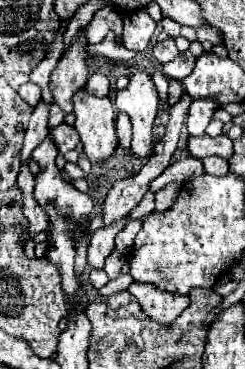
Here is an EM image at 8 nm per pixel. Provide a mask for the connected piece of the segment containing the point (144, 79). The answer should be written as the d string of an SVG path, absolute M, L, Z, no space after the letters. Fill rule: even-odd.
M131 69L127 77L129 85L117 91L115 107L127 113L133 123L133 153L137 153L137 157L149 157L153 153L153 121L159 95L149 73Z

